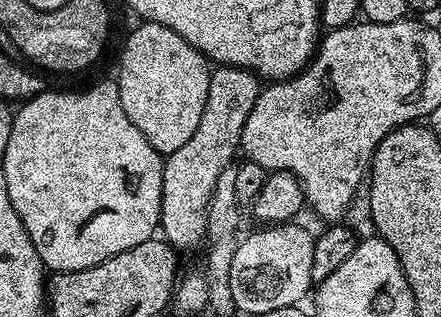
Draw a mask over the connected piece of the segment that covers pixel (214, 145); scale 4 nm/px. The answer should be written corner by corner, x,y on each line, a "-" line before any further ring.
218,65
210,70
208,100
200,114
200,127
178,150
165,154
162,162
162,219
160,233
175,250
190,249
203,244
206,236
206,213
220,171
239,152
242,131
256,99
262,94
263,82
251,69
235,65

